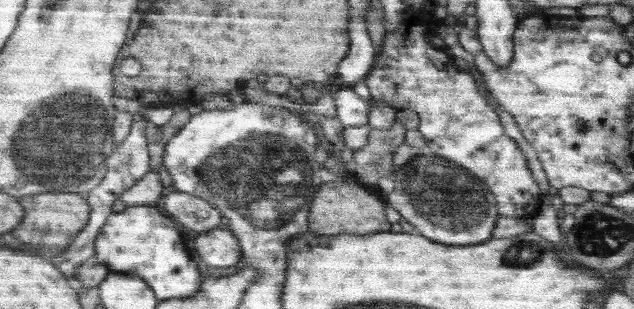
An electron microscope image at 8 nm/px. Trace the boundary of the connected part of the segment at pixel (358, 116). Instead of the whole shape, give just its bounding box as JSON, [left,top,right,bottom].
[333,87,375,128]

